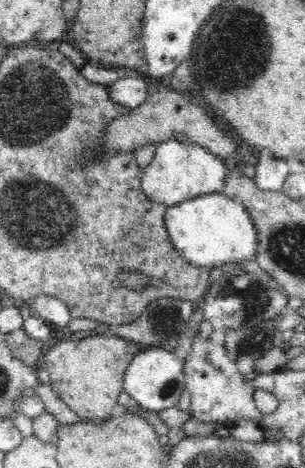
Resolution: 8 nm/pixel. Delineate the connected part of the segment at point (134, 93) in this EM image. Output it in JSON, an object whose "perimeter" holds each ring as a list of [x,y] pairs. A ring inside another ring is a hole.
{"perimeter":[[[143,76],[134,78],[118,78],[108,86],[109,98],[128,109],[136,109],[149,96],[147,83]]]}

